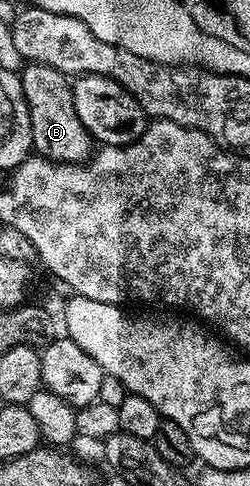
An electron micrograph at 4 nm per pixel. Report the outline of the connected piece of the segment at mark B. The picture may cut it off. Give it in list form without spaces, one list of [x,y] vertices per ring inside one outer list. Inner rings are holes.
[[[28,62],[19,71],[24,99],[30,112],[32,149],[41,158],[52,162],[87,162],[94,150],[94,139],[86,132],[78,112],[74,112],[72,82],[69,75],[41,62]]]

